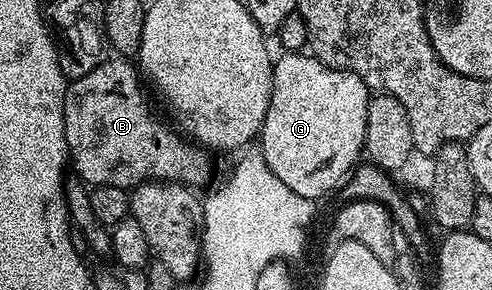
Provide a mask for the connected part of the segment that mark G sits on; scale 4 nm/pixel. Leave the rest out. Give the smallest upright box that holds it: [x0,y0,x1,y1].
[259,53,369,201]

